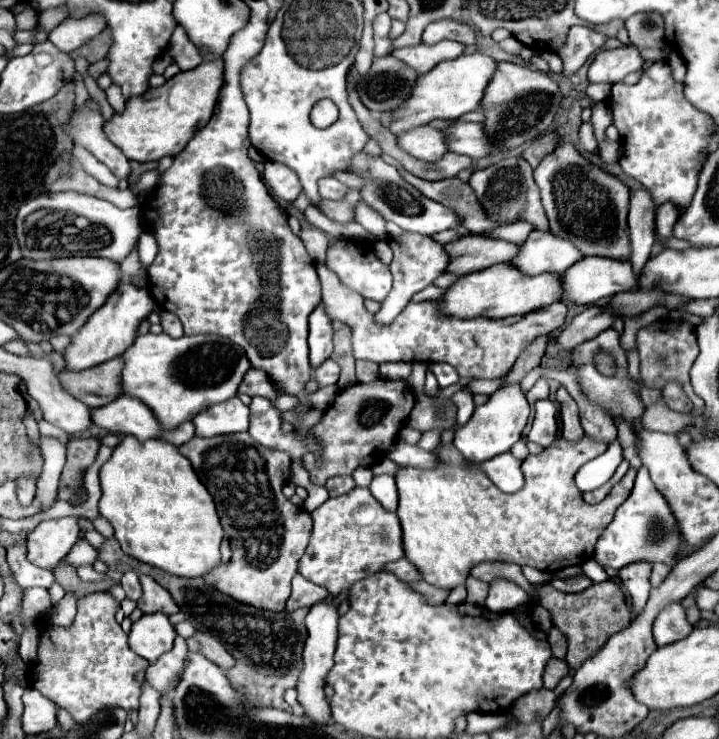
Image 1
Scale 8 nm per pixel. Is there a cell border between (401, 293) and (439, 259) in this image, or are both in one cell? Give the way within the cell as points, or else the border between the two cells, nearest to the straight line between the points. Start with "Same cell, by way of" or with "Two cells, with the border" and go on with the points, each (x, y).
Same cell, by way of (408, 285)

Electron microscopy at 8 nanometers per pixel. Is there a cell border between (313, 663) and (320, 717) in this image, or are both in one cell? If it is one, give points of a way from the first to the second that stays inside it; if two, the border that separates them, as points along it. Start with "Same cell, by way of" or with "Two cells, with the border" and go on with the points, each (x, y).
Same cell, by way of (311, 690)

